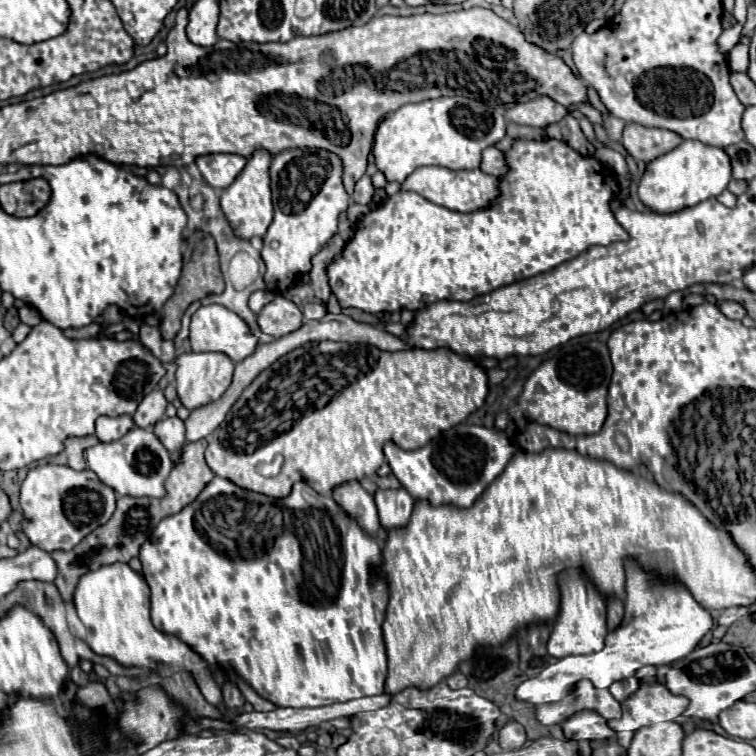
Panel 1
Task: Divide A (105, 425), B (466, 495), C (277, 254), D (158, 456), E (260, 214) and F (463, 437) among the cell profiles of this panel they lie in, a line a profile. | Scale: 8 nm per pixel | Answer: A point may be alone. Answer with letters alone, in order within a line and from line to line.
A
B F
C
D
E

